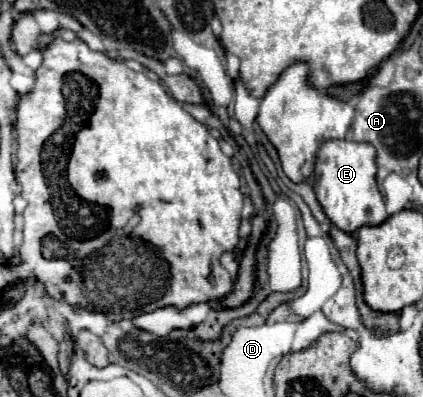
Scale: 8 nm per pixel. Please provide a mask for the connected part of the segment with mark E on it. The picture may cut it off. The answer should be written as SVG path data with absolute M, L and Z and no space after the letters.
M330 140L320 146L312 188L330 222L348 234L362 226L378 226L388 218L384 198L376 186L376 150L370 144Z

